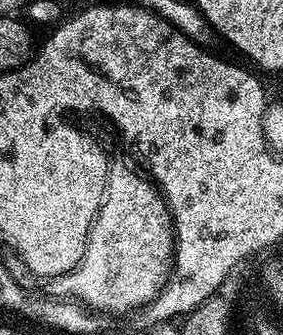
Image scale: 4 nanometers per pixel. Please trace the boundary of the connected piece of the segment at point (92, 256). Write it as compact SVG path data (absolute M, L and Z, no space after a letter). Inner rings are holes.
M123 159L109 164L106 195L90 225L82 260L72 271L73 276L59 282L61 287L70 284L73 290L86 295L100 313L140 309L158 295L172 270L174 225L170 209L157 186Z

